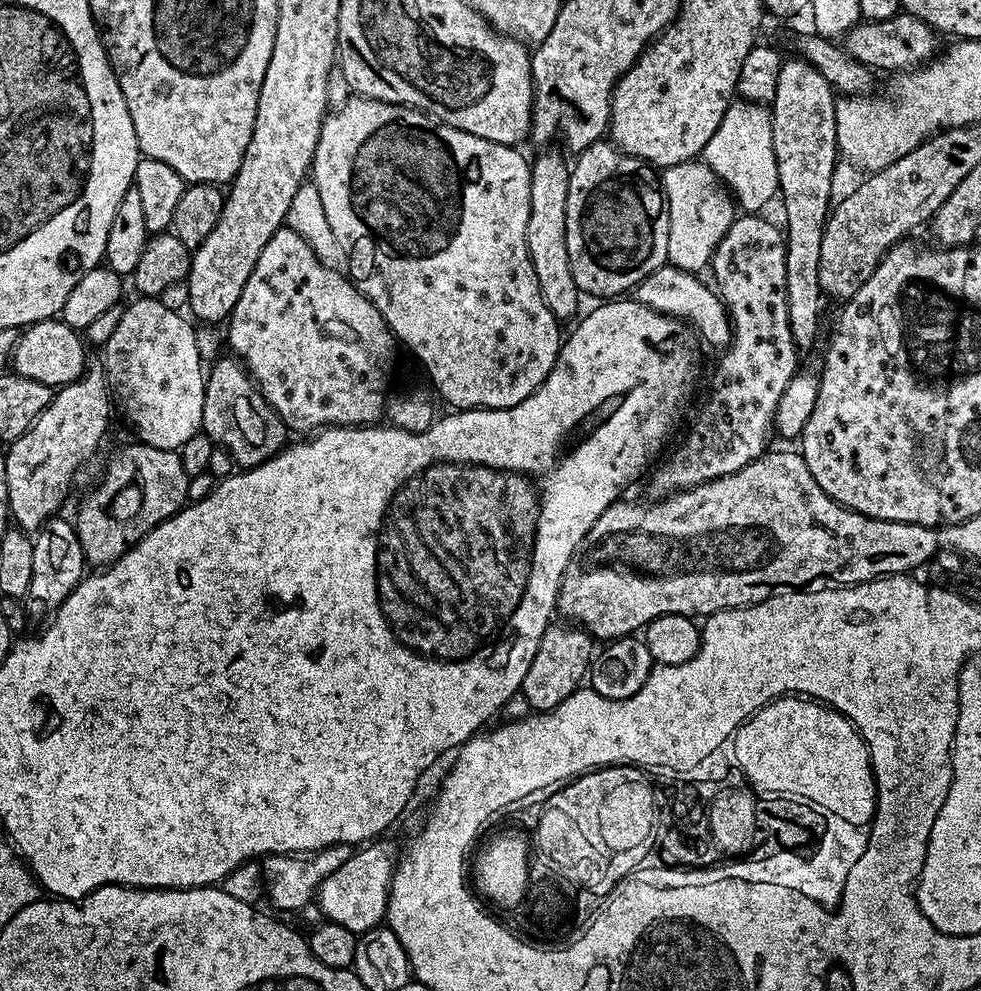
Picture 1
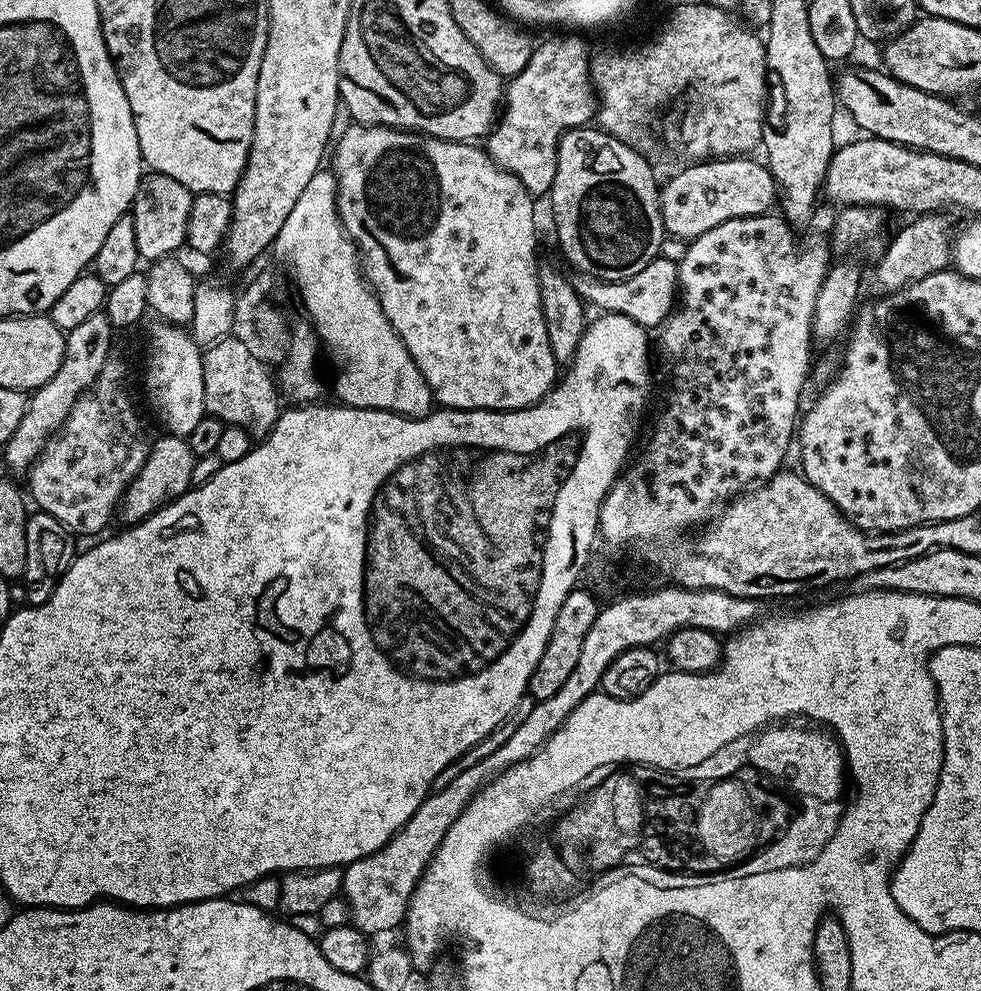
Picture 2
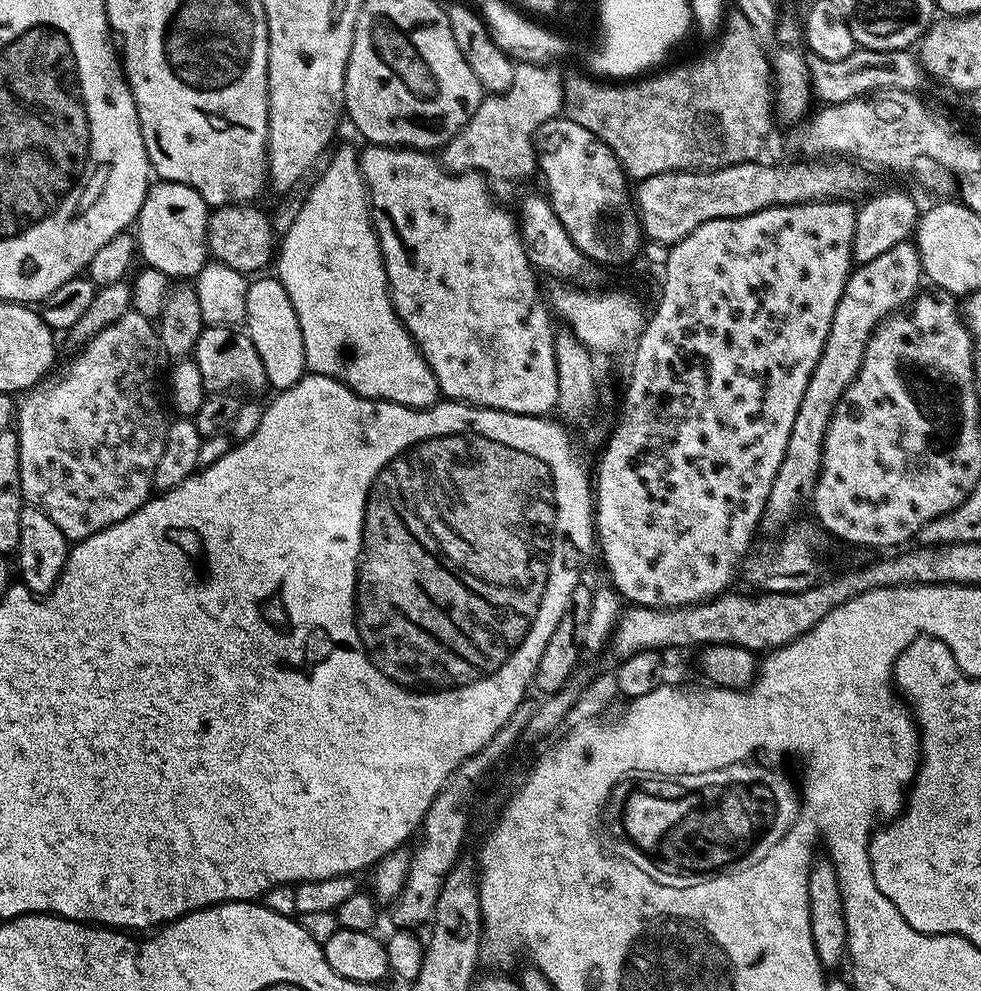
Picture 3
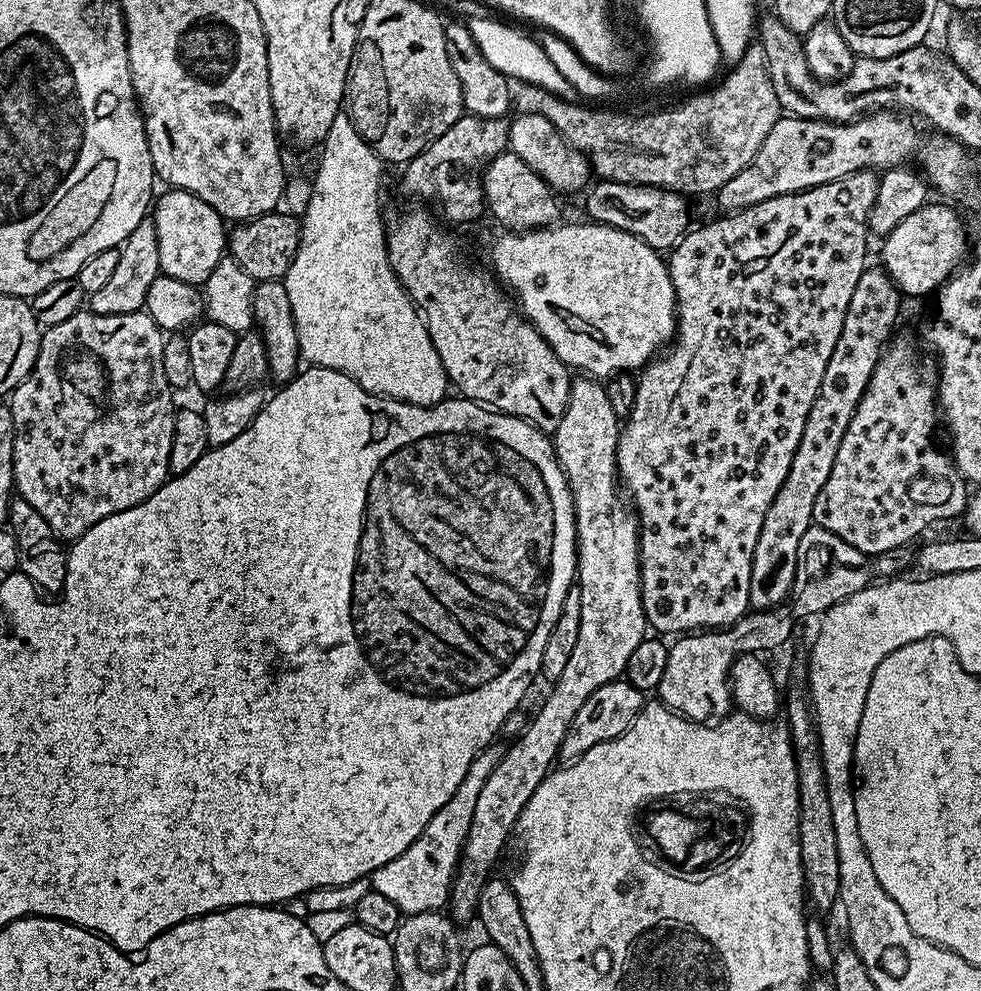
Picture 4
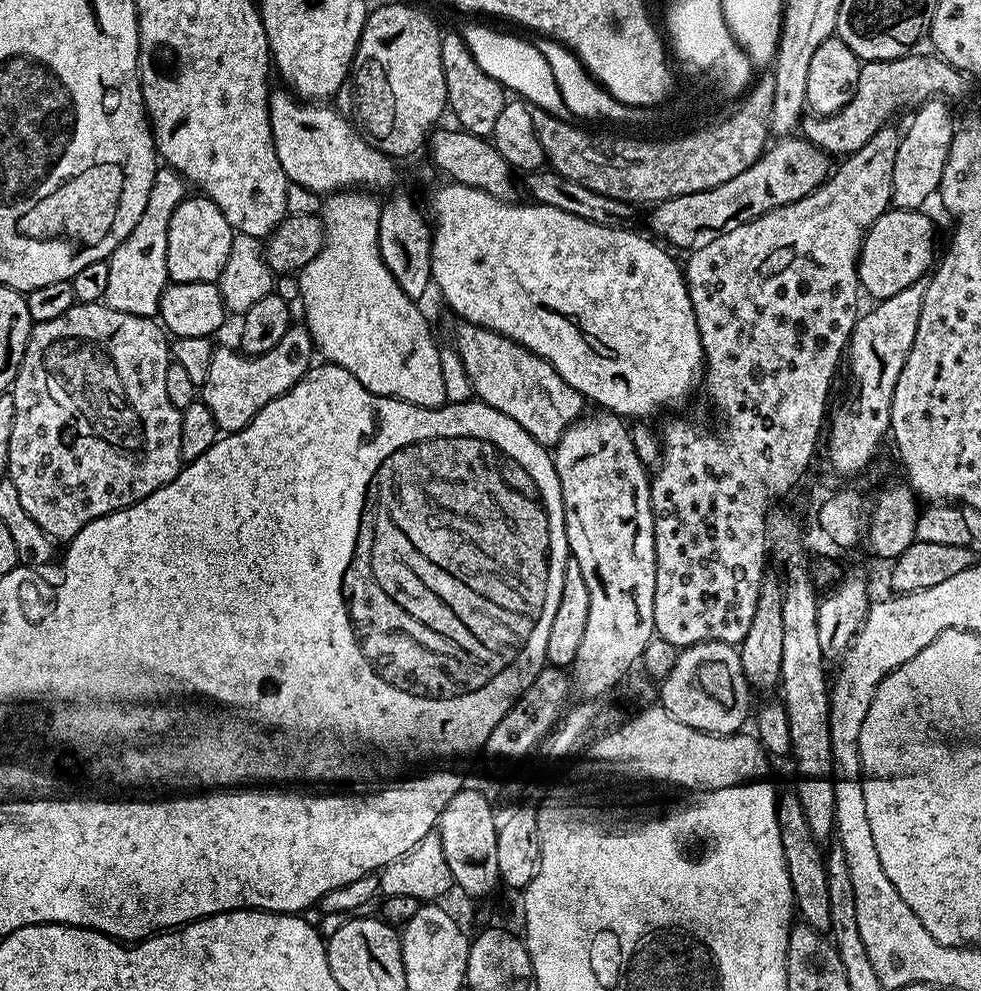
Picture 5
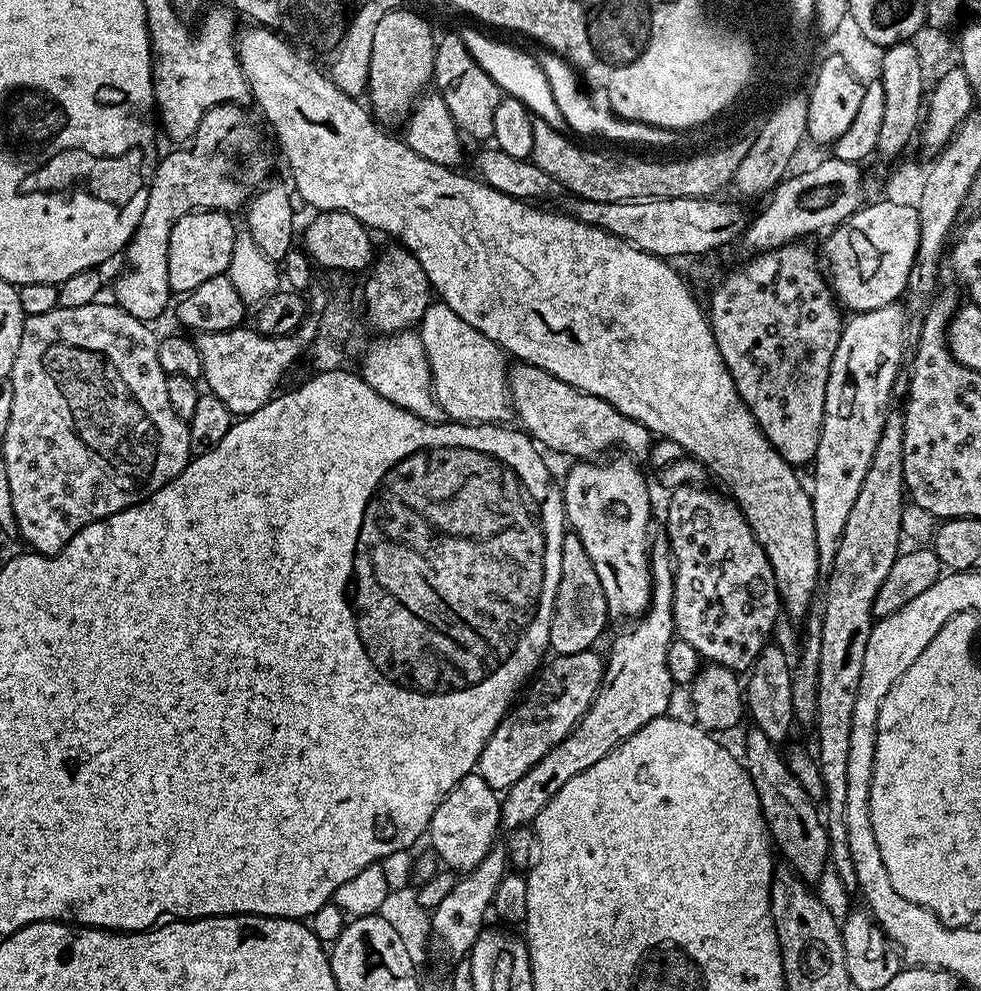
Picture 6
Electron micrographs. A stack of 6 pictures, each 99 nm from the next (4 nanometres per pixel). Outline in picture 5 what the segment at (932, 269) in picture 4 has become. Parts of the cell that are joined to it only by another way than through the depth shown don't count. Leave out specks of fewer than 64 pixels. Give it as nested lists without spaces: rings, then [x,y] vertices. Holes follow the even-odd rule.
[[[896,208],[883,212],[860,247],[860,286],[877,301],[904,290],[933,267],[932,220],[920,210]]]

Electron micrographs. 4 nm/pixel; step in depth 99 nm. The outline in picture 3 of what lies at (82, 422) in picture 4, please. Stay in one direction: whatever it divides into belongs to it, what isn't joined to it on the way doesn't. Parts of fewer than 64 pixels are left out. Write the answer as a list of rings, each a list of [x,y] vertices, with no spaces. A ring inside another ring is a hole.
[[[128,311],[118,322],[106,326],[96,337],[89,340],[87,344],[79,349],[80,353],[68,364],[69,376],[61,378],[57,384],[52,384],[49,388],[45,386],[37,387],[29,391],[19,401],[18,411],[14,416],[14,428],[20,447],[20,481],[22,482],[22,494],[25,501],[31,507],[40,508],[62,530],[62,534],[69,542],[79,542],[114,526],[114,522],[122,522],[130,514],[137,512],[154,492],[154,481],[156,478],[156,467],[162,458],[162,450],[168,441],[169,421],[164,420],[164,408],[160,405],[160,396],[156,393],[156,356],[160,352],[160,341],[157,329],[153,321],[146,319],[142,314]]]

